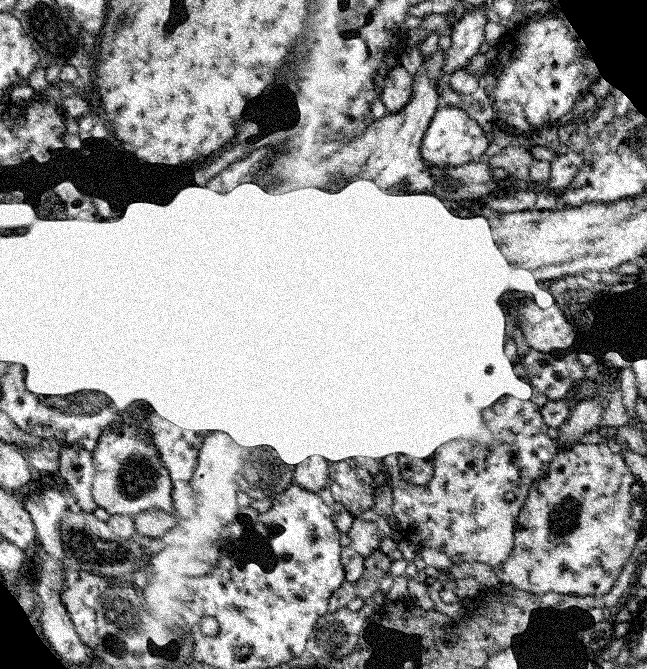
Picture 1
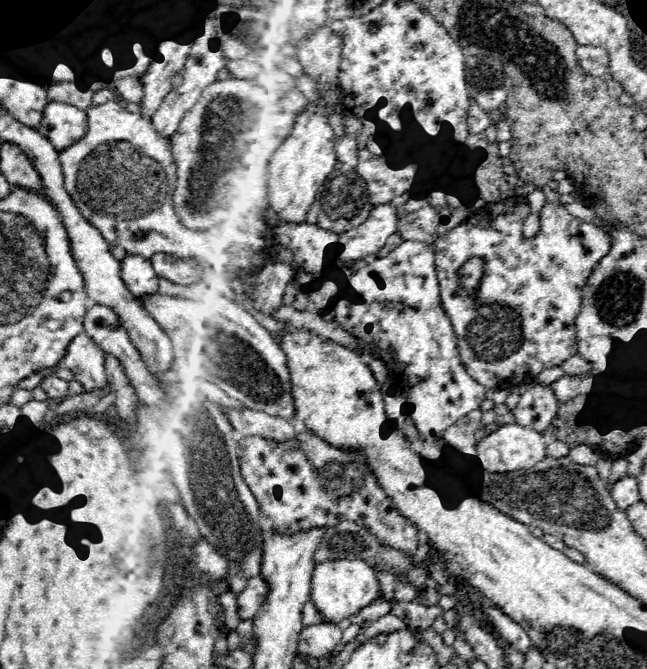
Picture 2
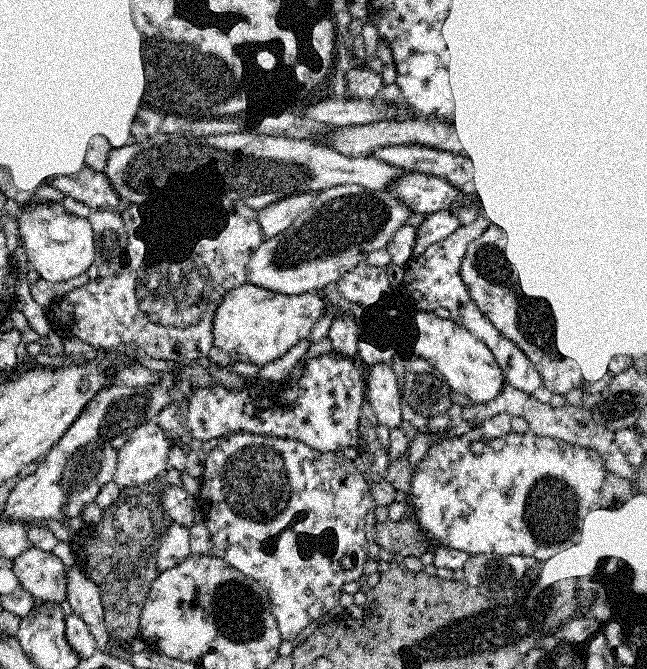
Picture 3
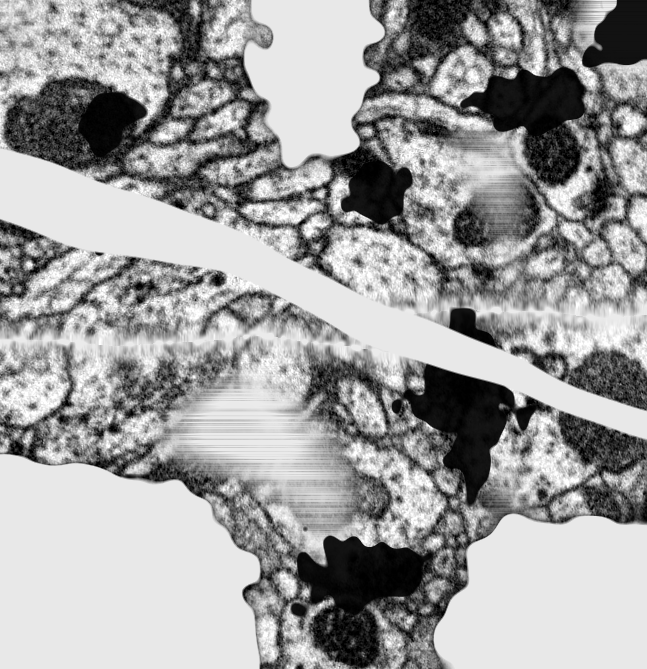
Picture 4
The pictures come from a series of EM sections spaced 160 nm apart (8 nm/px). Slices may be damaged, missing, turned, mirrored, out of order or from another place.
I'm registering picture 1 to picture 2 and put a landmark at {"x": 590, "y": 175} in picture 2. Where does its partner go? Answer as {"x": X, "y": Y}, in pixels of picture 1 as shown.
{"x": 472, "y": 607}

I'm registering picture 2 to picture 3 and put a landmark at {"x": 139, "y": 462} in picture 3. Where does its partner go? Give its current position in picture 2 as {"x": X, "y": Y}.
{"x": 514, "y": 446}

